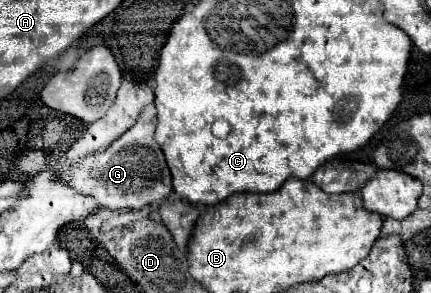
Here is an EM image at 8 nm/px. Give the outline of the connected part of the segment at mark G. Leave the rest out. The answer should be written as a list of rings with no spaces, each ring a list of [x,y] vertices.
[[[148,105],[138,117],[136,125],[130,127],[122,137],[118,137],[106,151],[98,155],[86,155],[78,159],[72,167],[64,167],[60,173],[60,183],[90,195],[104,209],[140,209],[154,201],[160,201],[172,191],[172,177],[164,155],[154,141],[156,129],[156,109]]]

